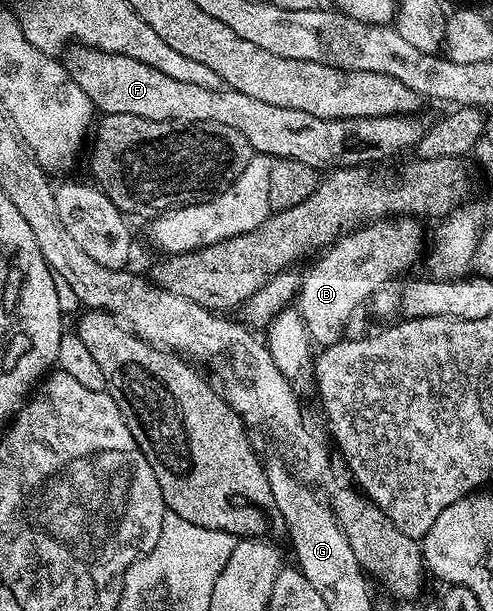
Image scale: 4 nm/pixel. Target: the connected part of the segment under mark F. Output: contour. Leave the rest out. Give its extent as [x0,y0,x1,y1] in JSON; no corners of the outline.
[65,50,428,170]

